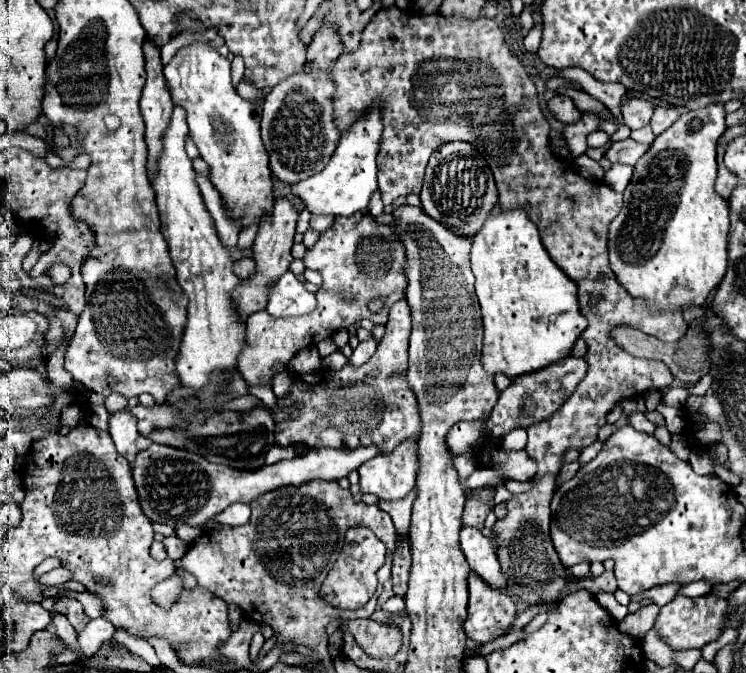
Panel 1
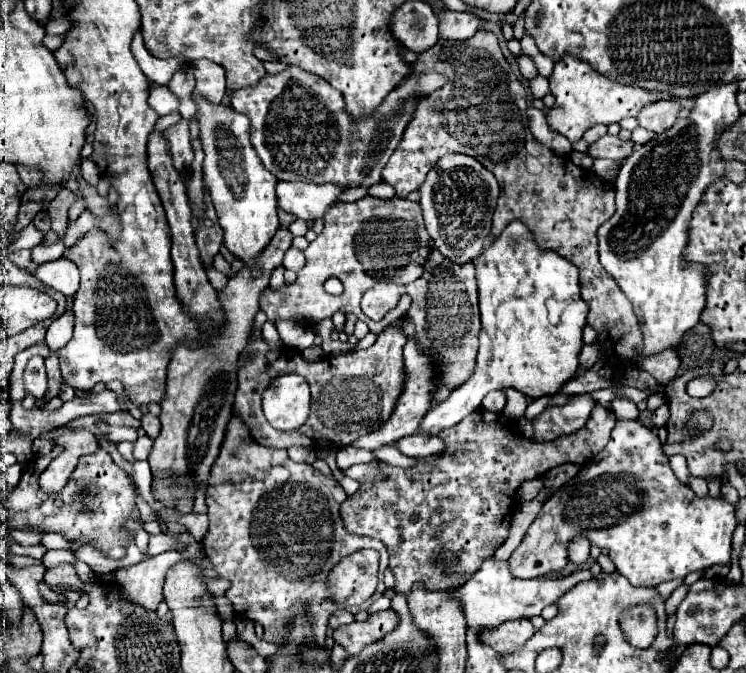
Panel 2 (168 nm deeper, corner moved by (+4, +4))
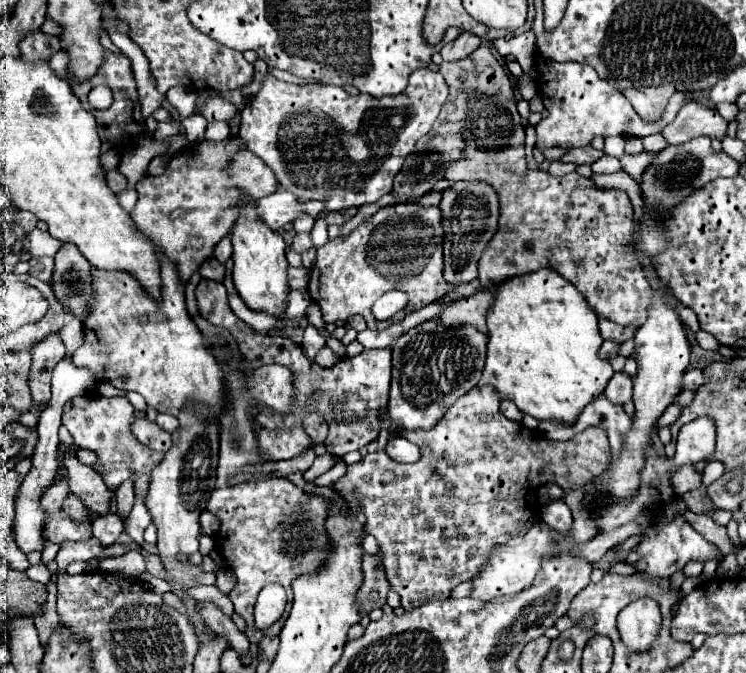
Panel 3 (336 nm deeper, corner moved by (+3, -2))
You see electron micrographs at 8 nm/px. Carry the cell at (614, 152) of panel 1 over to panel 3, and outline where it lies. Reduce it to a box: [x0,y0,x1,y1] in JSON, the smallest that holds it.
[559,146,603,164]

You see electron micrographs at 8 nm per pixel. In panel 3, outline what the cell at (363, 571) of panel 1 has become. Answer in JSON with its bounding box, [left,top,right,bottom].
[335,386,611,612]

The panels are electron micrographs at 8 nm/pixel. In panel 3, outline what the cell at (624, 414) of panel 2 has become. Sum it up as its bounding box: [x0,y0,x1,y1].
[605,372,633,404]

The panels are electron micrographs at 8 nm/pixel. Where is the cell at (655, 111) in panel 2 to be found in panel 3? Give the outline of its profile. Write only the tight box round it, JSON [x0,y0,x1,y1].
[661,104,727,144]

